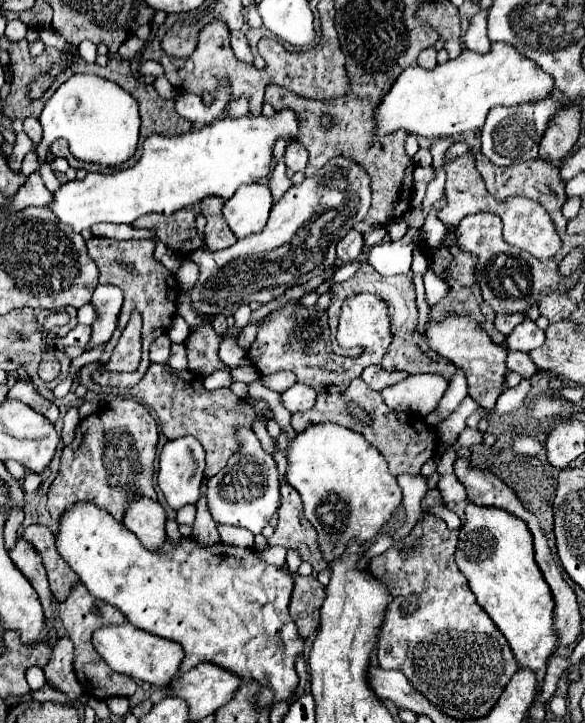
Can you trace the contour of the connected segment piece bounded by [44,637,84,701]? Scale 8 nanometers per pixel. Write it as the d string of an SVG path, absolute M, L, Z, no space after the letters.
M62 637L56 641L54 655L50 663L44 667L46 681L60 693L64 693L70 701L76 701L78 697L84 695L82 685L78 683L72 667L72 655L74 655L74 645L68 637Z

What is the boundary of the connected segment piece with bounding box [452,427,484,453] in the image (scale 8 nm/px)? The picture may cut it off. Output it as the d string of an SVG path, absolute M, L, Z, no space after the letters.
M466 427L466 429L460 433L460 437L456 439L456 443L454 443L452 447L454 447L454 451L458 453L460 449L466 449L466 447L470 447L470 445L480 443L482 437L484 437L484 435L482 435L478 429L470 429L470 427Z

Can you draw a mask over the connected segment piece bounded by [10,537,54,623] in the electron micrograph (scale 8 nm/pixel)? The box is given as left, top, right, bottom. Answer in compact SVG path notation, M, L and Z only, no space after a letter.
M18 537L16 545L10 549L10 559L26 575L26 579L32 583L32 587L36 589L36 593L38 593L38 597L42 601L44 613L46 613L46 621L52 623L52 613L54 613L54 609L52 609L52 593L50 593L50 587L48 587L48 581L46 581L46 571L44 571L42 559L36 553L34 545L28 543L26 539Z

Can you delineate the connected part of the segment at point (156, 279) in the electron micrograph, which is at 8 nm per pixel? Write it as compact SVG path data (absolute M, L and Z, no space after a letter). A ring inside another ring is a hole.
M92 236L86 241L86 245L88 245L88 255L96 261L98 269L100 269L100 283L118 285L124 291L124 305L122 305L118 329L112 335L112 339L106 343L106 349L104 349L102 357L98 359L98 363L102 367L92 373L92 381L98 383L98 385L112 385L112 387L118 387L118 389L128 389L128 387L134 387L144 377L144 373L150 365L150 359L148 359L150 343L156 341L160 335L166 335L170 325L172 325L172 319L174 319L174 313L176 313L178 283L176 283L174 275L162 263L158 263L154 259L154 241L150 239L116 241L116 239ZM134 309L138 309L142 313L142 319L144 319L144 327L142 327L142 349L144 349L144 353L142 353L140 367L134 373L122 373L122 375L106 371L104 365L108 363L108 359L110 359L116 343L118 343L118 337L120 337L122 329L126 327L128 317Z

